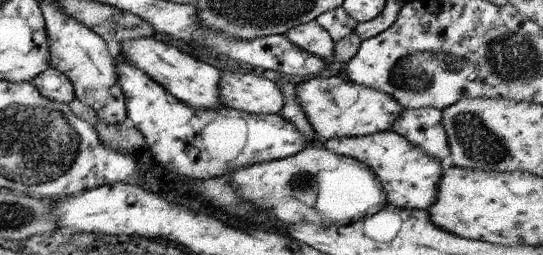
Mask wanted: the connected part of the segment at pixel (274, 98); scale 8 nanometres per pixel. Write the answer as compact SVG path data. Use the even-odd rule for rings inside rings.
M240 72L222 73L220 102L224 107L258 116L279 114L284 106L281 89L275 82Z

